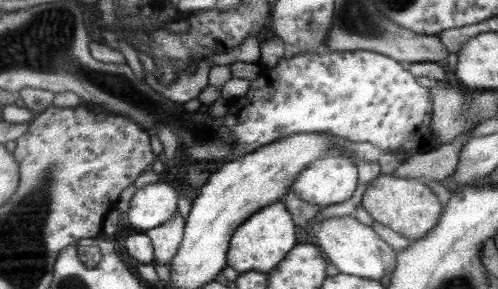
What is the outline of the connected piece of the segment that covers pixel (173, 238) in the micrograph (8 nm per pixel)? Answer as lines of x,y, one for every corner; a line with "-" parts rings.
176,215
163,226
145,232
150,236
151,243
154,244
154,265
169,265
171,267
171,263
175,257
178,257
179,249
182,247
185,228
185,217

